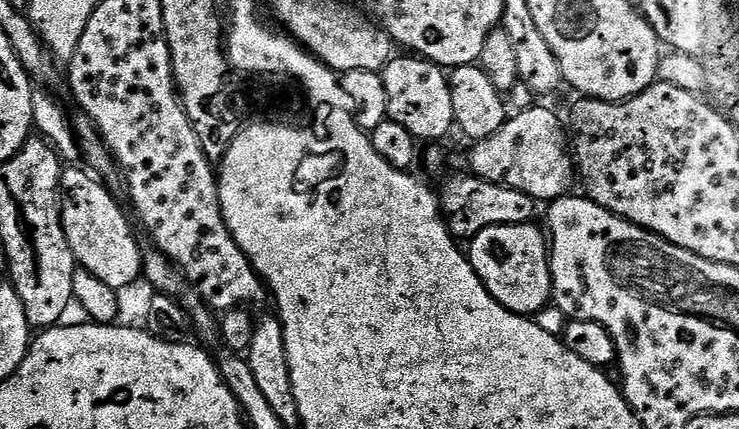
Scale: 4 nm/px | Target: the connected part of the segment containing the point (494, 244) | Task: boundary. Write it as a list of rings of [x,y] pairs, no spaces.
[[[535,223],[527,224],[503,224],[502,226],[490,226],[482,230],[478,235],[471,237],[472,249],[467,249],[466,255],[472,262],[473,270],[478,278],[486,286],[486,290],[499,304],[519,316],[535,317],[535,312],[540,312],[554,297],[554,285],[552,283],[552,261],[550,259],[550,244],[545,233],[536,229]]]

